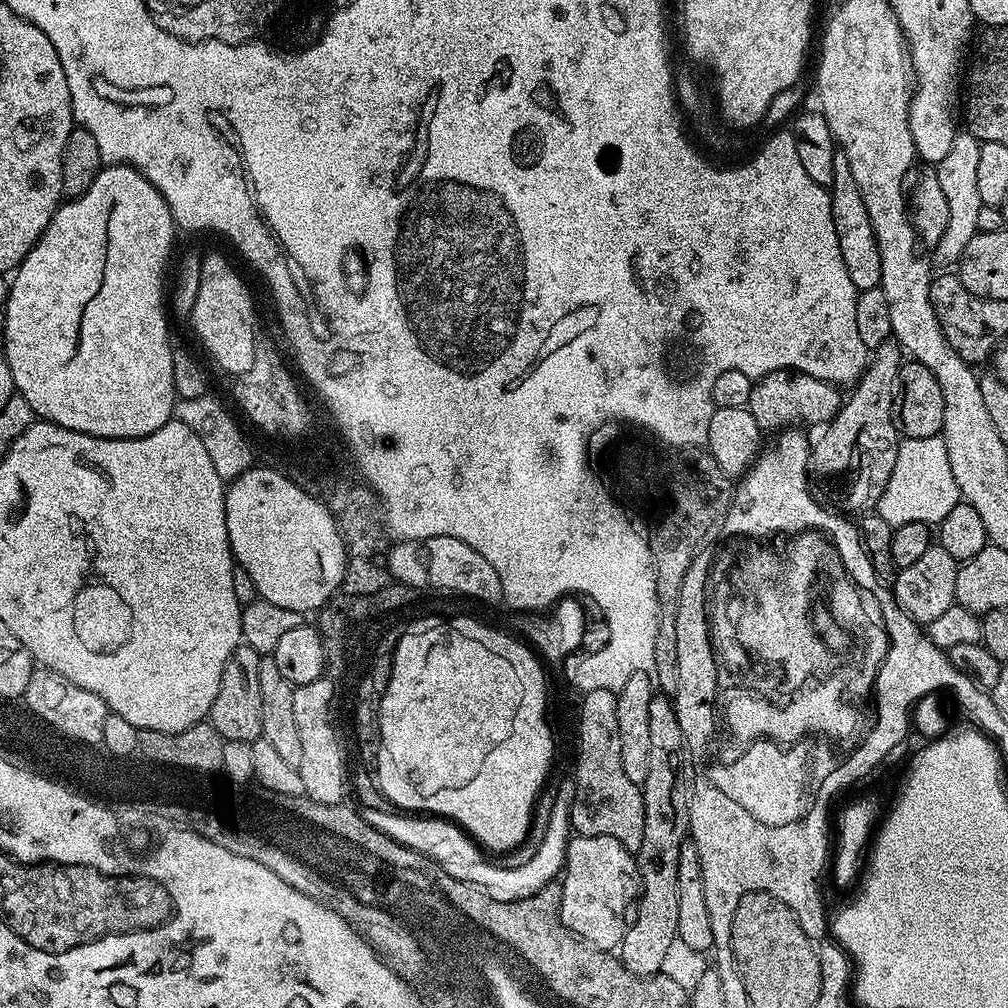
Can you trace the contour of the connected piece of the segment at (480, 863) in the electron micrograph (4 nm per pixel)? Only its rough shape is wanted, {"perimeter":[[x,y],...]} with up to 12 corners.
{"perimeter":[[575,779],[561,782],[536,852],[491,864],[447,819],[368,810],[370,826],[495,900],[536,896],[561,875]]}

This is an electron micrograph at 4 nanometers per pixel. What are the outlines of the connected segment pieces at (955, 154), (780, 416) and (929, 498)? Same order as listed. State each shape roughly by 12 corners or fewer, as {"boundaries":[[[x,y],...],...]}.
{"boundaries":[[[961,131],[934,168],[949,207],[934,254],[952,266],[981,227],[978,150]],[[789,369],[753,383],[746,407],[762,430],[824,426],[834,384]],[[943,435],[904,438],[874,512],[936,526],[961,500]]]}

